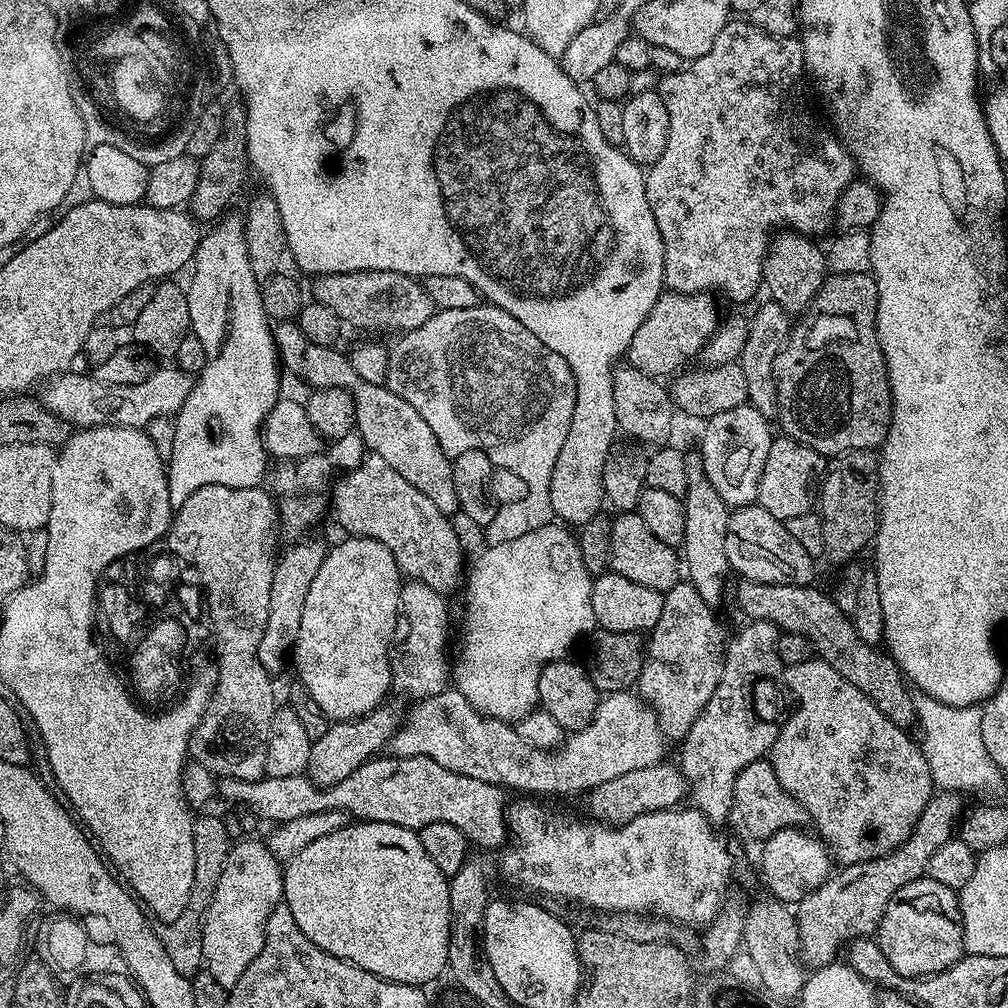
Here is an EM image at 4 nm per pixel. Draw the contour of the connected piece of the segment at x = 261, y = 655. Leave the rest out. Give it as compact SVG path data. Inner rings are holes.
M308 534L297 539L288 549L279 555L274 582L270 582L270 618L266 618L266 631L262 634L262 642L258 644L258 662L270 674L277 674L284 667L289 667L292 647L296 644L298 630L302 630L302 610L306 610L306 594L318 574L322 562L330 547L317 534Z

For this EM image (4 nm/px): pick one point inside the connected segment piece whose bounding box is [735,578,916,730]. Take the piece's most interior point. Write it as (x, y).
(814, 614)

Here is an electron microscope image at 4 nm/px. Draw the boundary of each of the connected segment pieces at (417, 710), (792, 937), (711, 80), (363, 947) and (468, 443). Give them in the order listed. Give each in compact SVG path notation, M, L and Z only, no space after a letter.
M452 686L436 696L415 703L412 708L412 713L403 717L400 729L386 746L391 755L402 758L434 758L438 766L446 766L446 770L454 770L454 774L466 774L466 778L478 778L478 782L490 782L505 790L513 788L516 792L522 792L518 794L535 794L537 797L576 796L579 792L587 794L594 786L610 782L610 778L630 774L630 770L642 770L642 766L654 766L665 759L666 737L660 731L660 723L632 690L607 693L594 710L594 718L590 718L590 722L578 731L565 735L560 747L551 751L530 746L530 742L523 740L509 721L484 716L477 708L470 706L464 695Z
M767 894L761 896L761 900L753 899L747 905L752 910L752 915L745 918L743 947L750 954L750 958L754 958L754 962L758 962L762 983L772 980L772 984L780 984L780 988L776 988L776 998L795 997L799 993L800 987L804 985L806 968L796 953L798 941L793 909L772 896Z
M744 18L729 19L726 26L722 26L722 30L718 30L718 38L714 38L714 46L710 46L710 50L706 50L706 54L699 56L697 60L691 61L687 66L680 69L679 72L665 72L659 77L658 88L666 102L666 114L670 114L670 134L666 138L666 150L662 150L662 158L658 158L658 162L654 162L647 169L644 177L644 185L646 186L646 202L650 202L650 214L654 214L654 218L658 222L658 234L662 234L662 246L664 247L664 287L673 292L703 292L705 294L717 294L721 292L728 300L740 304L743 300L748 300L756 292L756 287L761 287L764 278L764 259L768 253L768 245L771 244L774 233L780 229L788 229L793 232L801 232L803 236L809 238L820 238L820 235L829 227L833 227L836 218L836 207L838 206L838 198L842 194L842 190L846 190L846 186L850 186L852 181L857 179L858 169L855 159L851 152L840 143L840 137L833 131L823 128L816 121L816 116L812 113L812 108L808 105L808 100L804 97L804 80L806 84L806 73L804 70L804 51L796 36L775 36L774 34L766 34L754 22L749 22Z
M348 822L344 827L310 842L284 868L283 903L287 904L298 930L334 958L358 966L383 980L428 986L435 976L445 975L450 942L449 877L434 866L411 828L386 822Z
M487 302L470 310L441 308L433 311L422 326L399 338L388 353L386 387L406 398L422 414L447 456L454 458L466 454L466 450L482 450L493 466L514 470L521 478L554 474L554 462L558 462L562 442L566 442L574 418L576 383L564 359L542 346L518 318Z

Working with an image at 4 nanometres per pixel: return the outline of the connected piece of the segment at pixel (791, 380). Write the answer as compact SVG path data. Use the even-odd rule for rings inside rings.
M868 272L829 275L818 290L816 297L812 299L812 303L804 309L797 320L800 321L797 324L795 321L791 325L788 341L784 344L784 349L781 350L774 362L774 378L776 379L775 419L780 420L779 431L792 440L810 446L810 450L820 453L825 458L835 458L844 452L853 452L854 450L867 452L879 449L880 445L884 443L888 428L892 424L892 391L890 390L882 346L878 342L878 334L876 333L876 281L872 279Z

